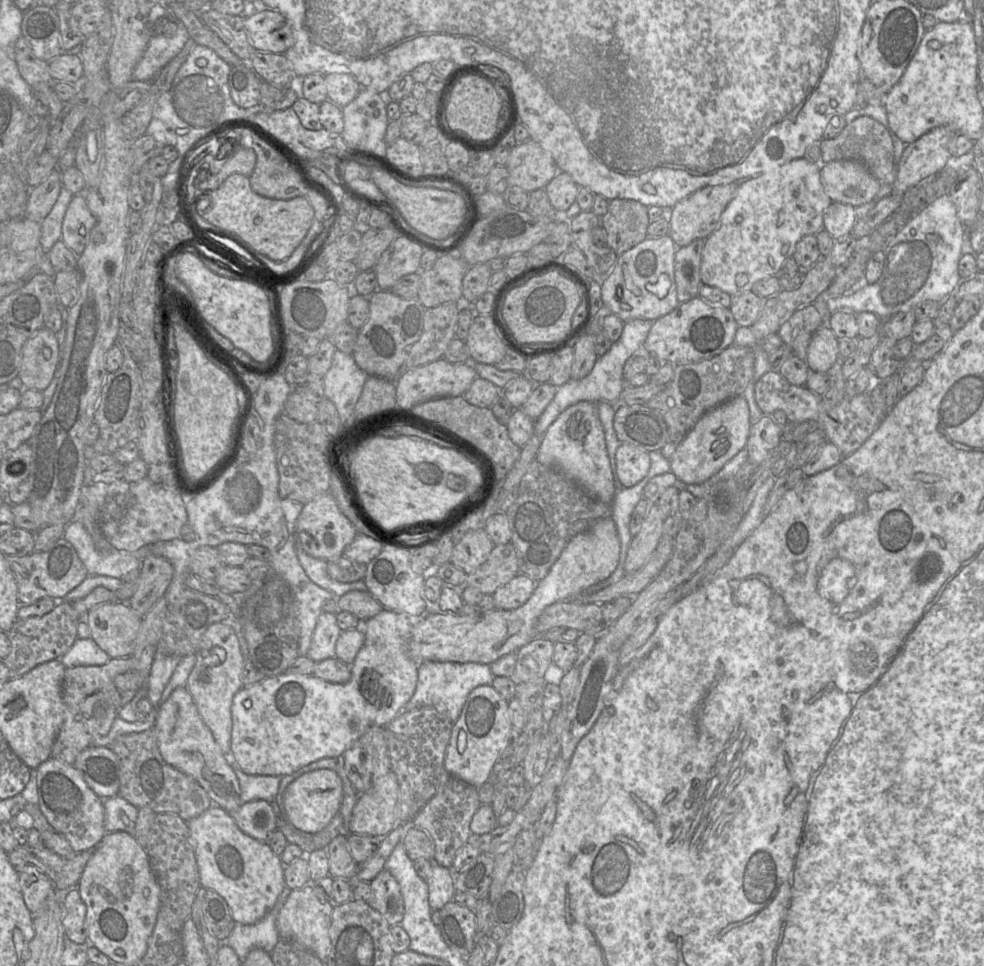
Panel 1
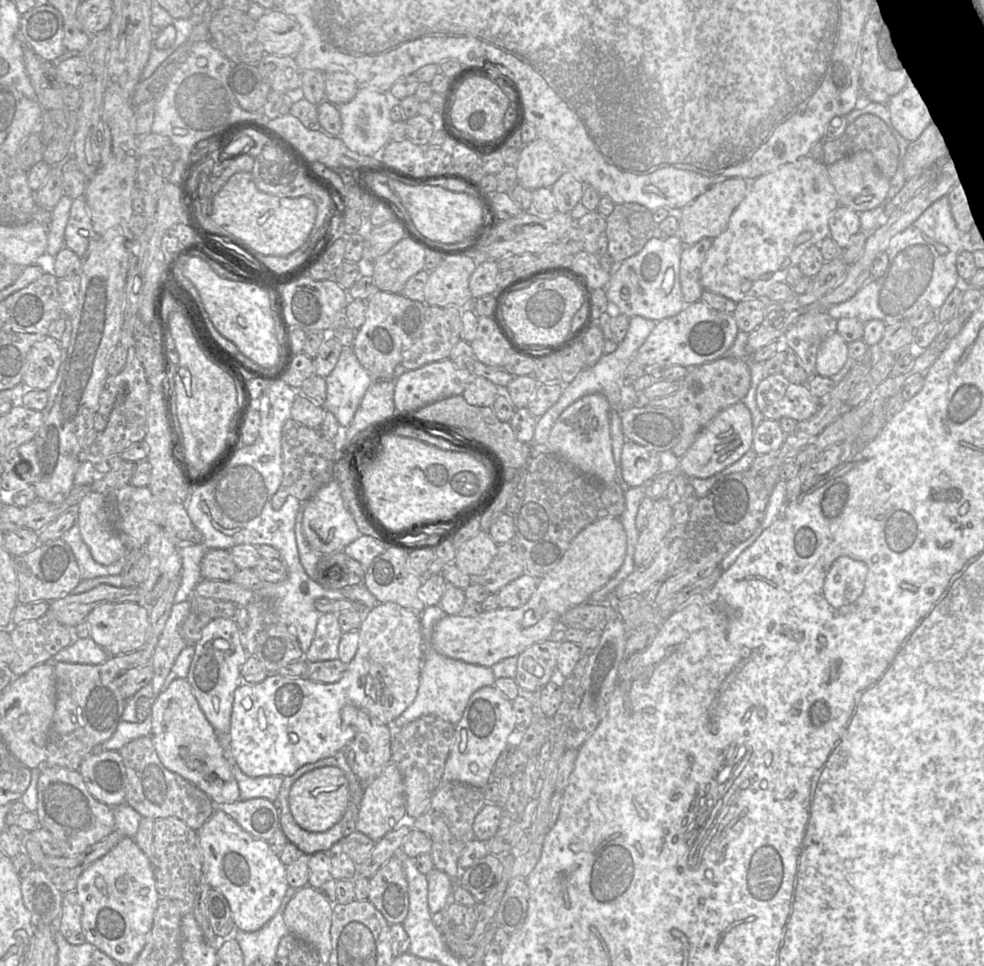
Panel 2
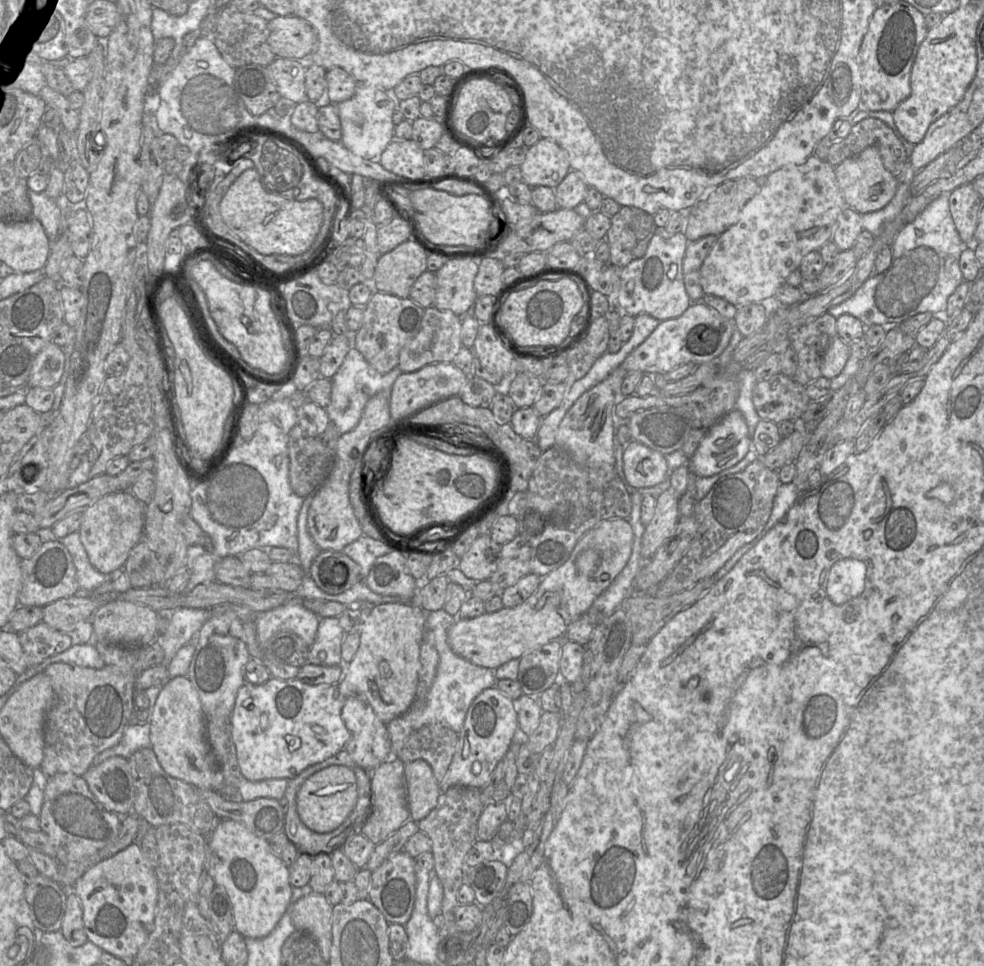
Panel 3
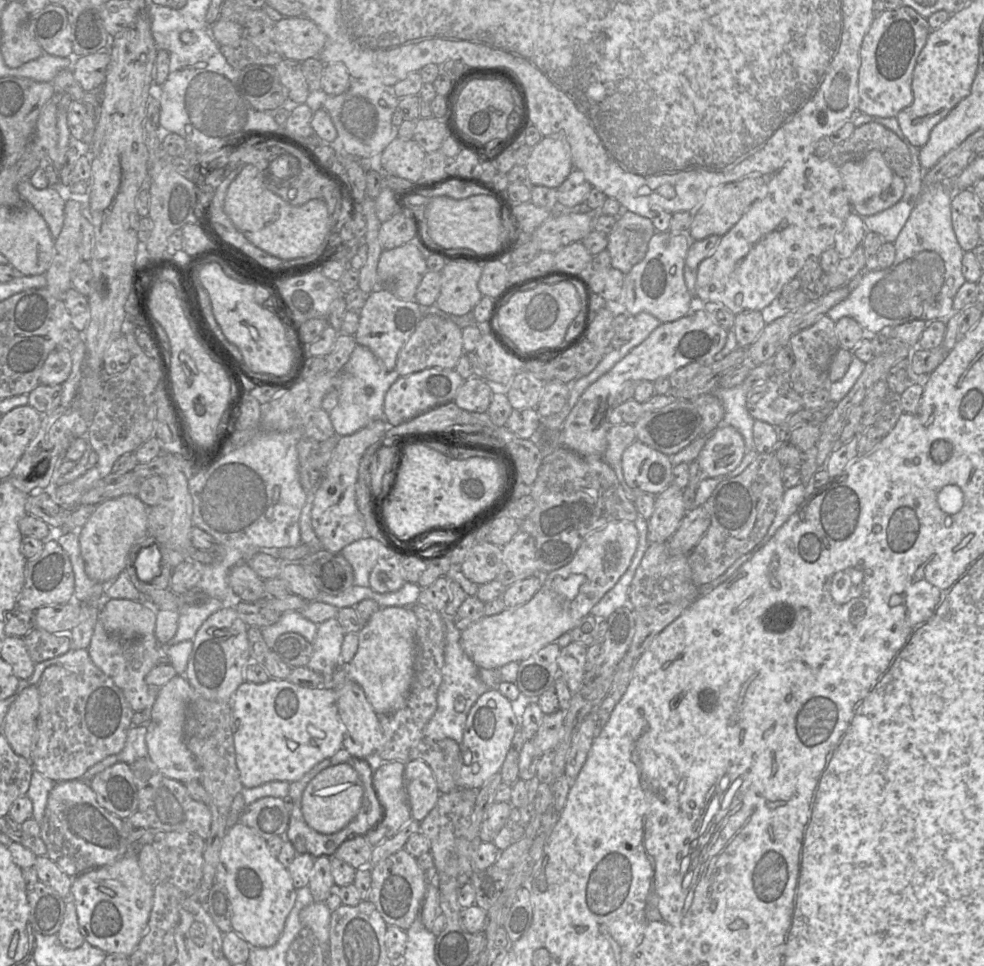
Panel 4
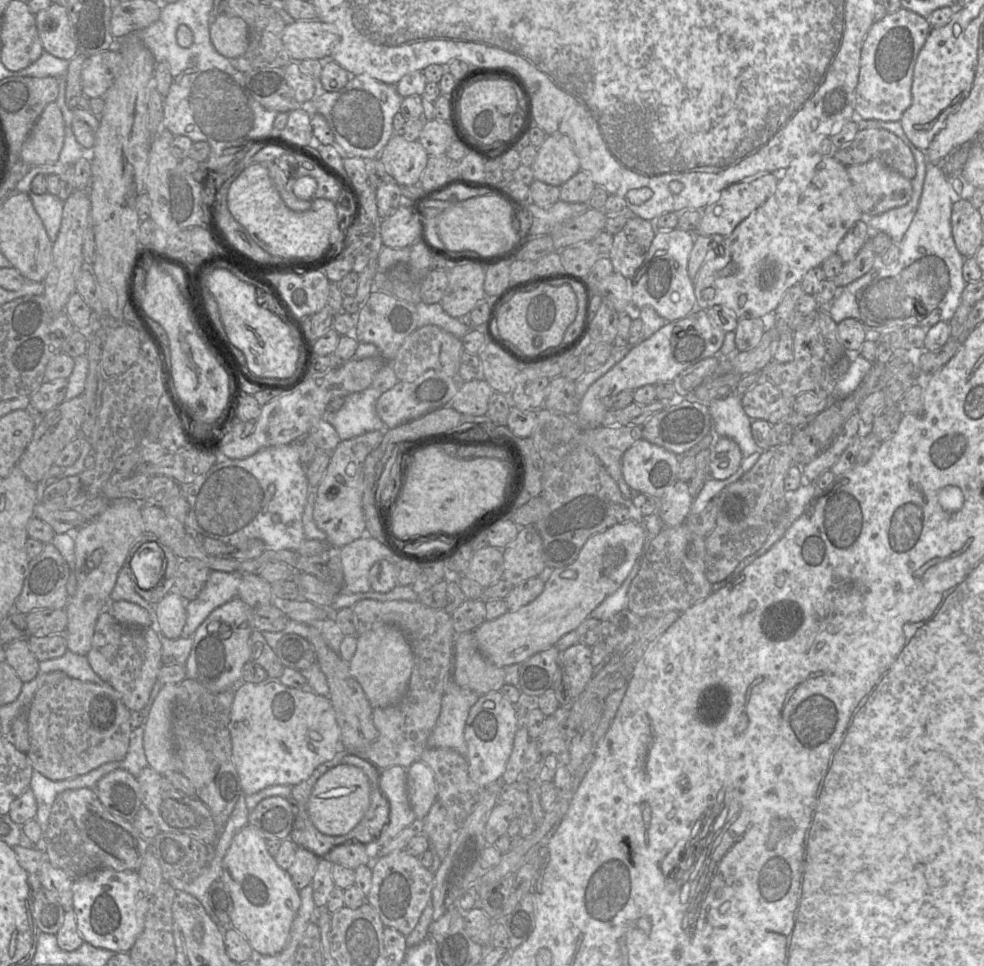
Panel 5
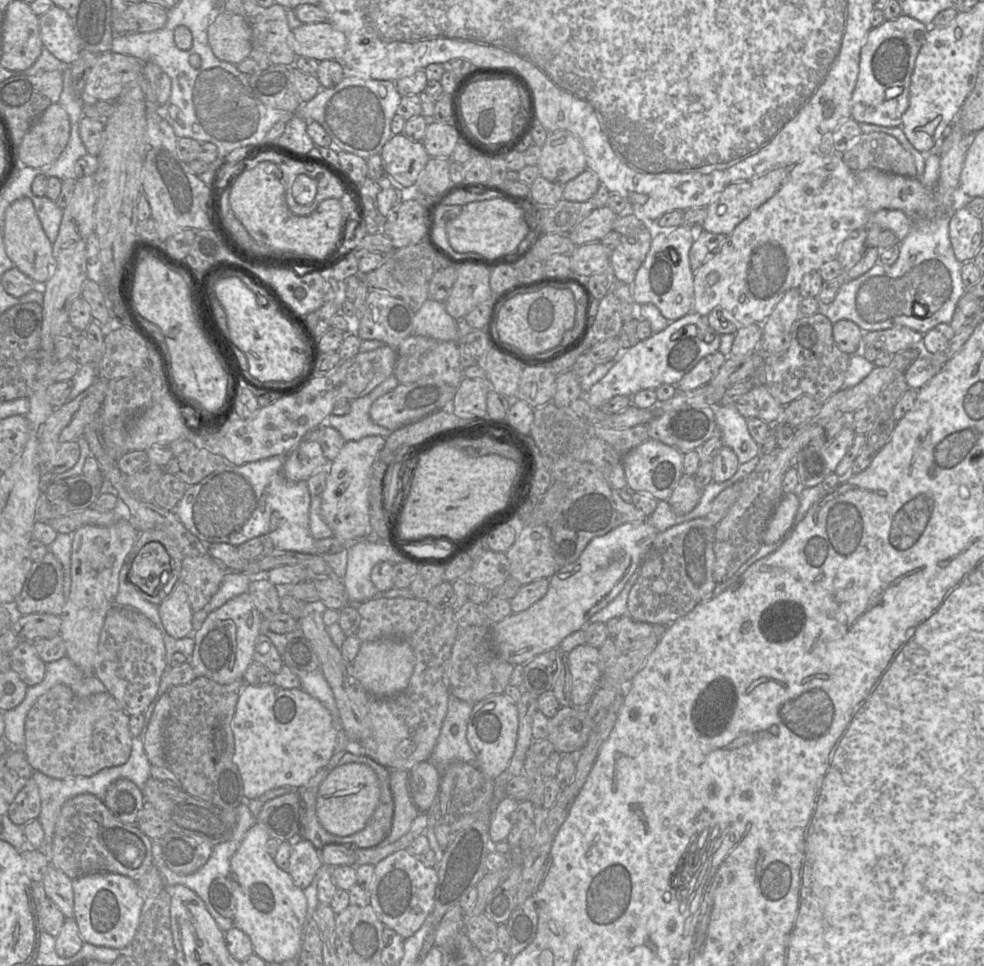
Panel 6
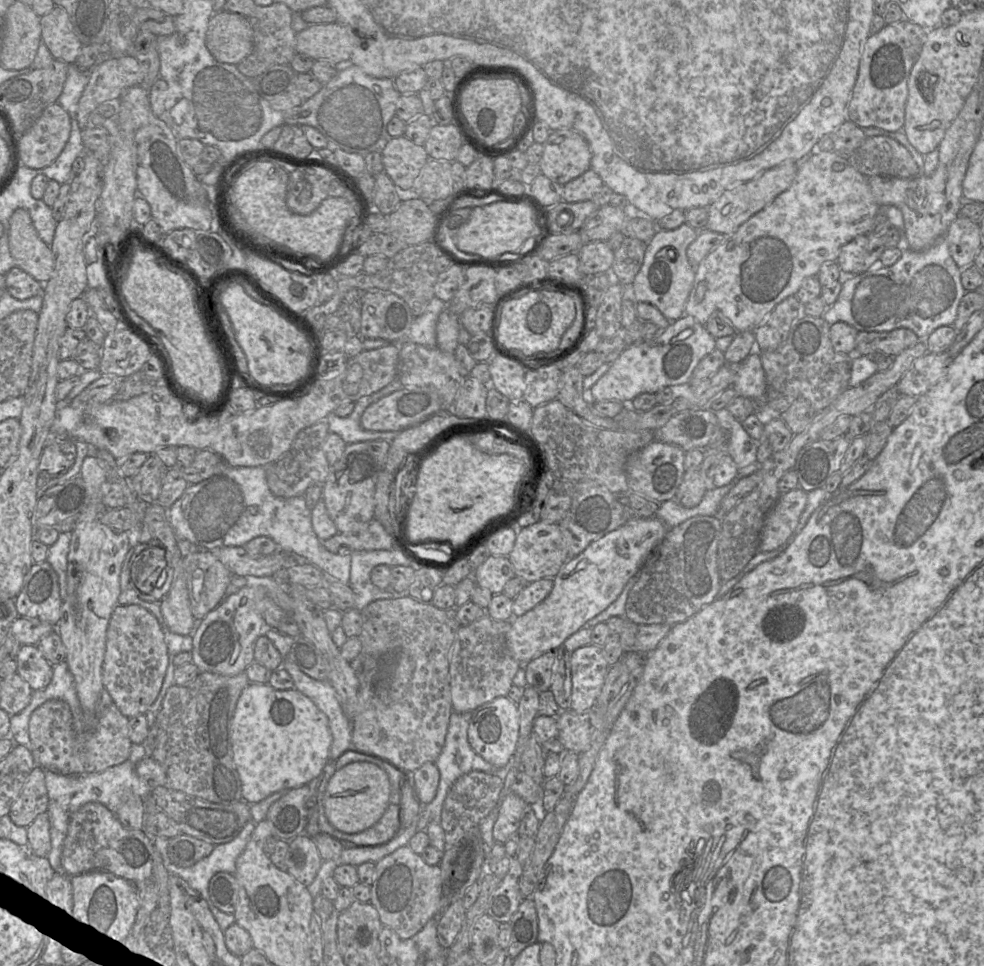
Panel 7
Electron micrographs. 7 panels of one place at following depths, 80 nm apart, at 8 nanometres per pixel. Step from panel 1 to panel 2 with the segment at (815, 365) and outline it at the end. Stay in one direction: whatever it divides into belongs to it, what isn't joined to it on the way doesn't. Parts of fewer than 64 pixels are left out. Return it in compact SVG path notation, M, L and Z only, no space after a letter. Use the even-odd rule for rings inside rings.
M835 331L826 336L819 346L816 358L816 374L831 377L836 374L848 359L848 345Z

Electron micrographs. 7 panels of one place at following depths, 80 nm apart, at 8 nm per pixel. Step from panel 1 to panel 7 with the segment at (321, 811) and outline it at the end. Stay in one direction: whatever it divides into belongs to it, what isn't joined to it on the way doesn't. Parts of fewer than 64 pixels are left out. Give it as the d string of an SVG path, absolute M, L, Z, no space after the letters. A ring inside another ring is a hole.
M352 762L336 770L328 781L324 810L329 823L337 830L355 834L377 823L390 800L391 784L385 770L371 762Z

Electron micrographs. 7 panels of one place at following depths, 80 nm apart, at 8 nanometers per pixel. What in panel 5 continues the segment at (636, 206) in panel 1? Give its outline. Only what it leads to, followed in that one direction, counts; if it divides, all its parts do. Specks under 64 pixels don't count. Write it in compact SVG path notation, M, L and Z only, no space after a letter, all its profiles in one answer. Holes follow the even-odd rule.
M630 216L622 230L613 236L608 257L614 271L631 278L643 263L655 234L653 222Z

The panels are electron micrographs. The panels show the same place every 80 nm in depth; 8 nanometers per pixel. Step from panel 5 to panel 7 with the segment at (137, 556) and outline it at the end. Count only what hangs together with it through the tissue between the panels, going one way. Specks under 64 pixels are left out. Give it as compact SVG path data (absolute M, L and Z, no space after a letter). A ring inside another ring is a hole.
M150 547L140 553L131 565L131 580L145 594L157 588L156 583L167 566L165 551Z

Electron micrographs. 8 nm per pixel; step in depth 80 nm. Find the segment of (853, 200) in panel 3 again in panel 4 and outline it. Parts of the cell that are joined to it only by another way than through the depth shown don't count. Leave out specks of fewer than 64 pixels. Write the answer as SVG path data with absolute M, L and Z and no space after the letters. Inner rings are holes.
M869 151L863 158L844 163L839 167L844 188L852 210L861 217L879 213L895 205L903 196L905 182L886 164L882 153Z

